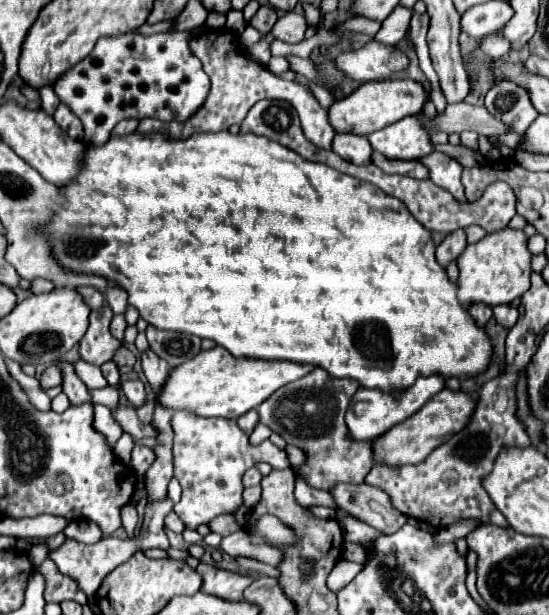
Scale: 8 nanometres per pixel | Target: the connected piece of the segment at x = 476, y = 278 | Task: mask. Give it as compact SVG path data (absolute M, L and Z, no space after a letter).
M508 227L486 235L474 245L466 245L458 257L458 299L462 307L472 303L486 303L496 307L520 299L530 289L530 259L532 253L528 251L528 237L524 231L512 231Z

